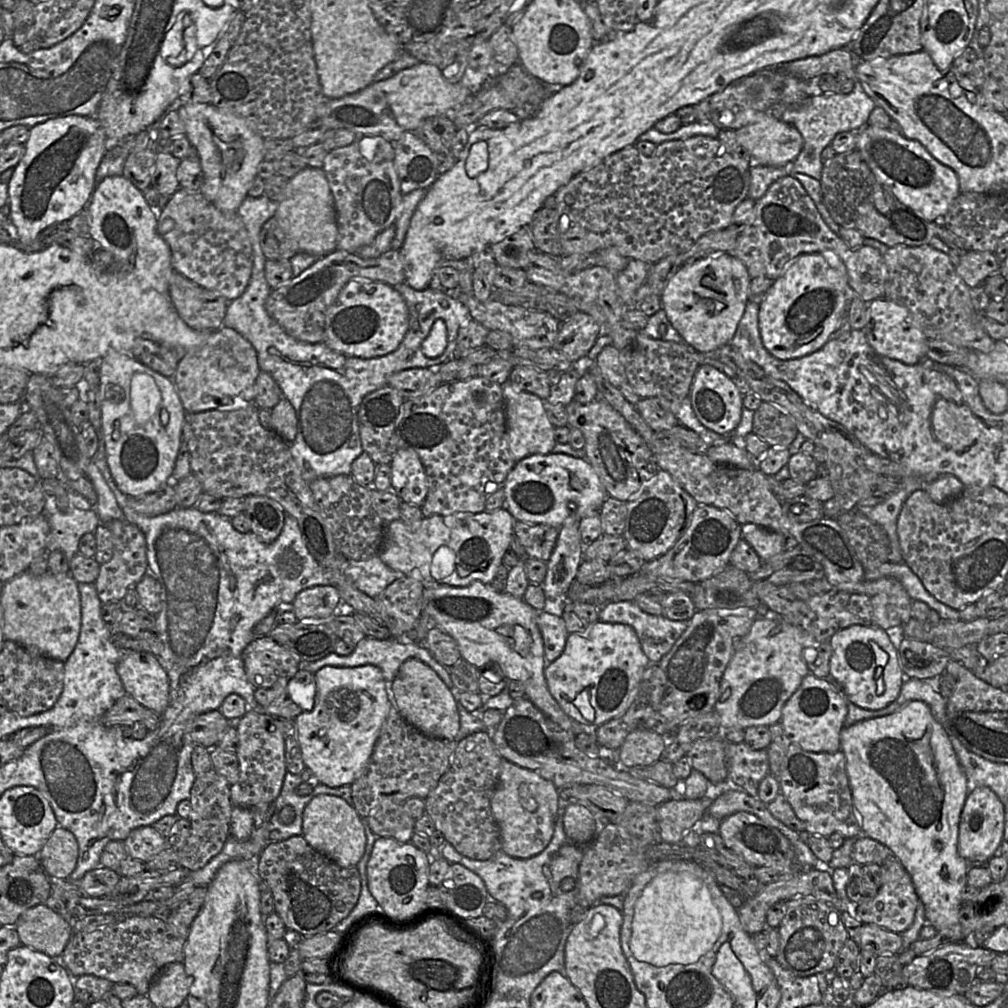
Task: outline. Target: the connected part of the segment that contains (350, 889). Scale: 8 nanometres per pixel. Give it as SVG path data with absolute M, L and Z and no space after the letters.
M302 835L292 836L283 841L268 844L256 859L256 867L258 870L259 879L268 885L273 894L274 912L281 917L287 929L297 931L304 938L332 930L339 922L341 922L344 918L346 918L349 915L349 913L356 905L360 895L361 879L357 867L338 866L336 863L327 858L325 855L313 849Z

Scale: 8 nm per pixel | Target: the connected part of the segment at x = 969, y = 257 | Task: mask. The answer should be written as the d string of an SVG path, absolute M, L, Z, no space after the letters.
M969 250L960 257L956 273L969 288L978 287L990 275L997 273L1000 262L993 252L977 252Z

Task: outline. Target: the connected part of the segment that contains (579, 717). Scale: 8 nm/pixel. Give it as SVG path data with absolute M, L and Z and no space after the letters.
M598 620L584 632L568 635L562 654L546 664L544 675L549 692L568 716L581 724L600 726L628 709L637 695L644 670L649 663L634 628L623 623Z

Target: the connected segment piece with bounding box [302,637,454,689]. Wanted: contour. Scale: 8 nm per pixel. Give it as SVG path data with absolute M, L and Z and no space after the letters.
M365 637L355 646L354 651L348 656L340 656L336 653L330 653L324 658L317 660L315 662L302 664L303 668L315 675L315 673L325 666L334 666L334 667L358 667L366 664L375 665L383 673L383 676L388 684L390 684L396 677L401 665L408 659L416 658L430 666L443 680L445 685L451 689L454 687L450 671L445 666L440 664L430 651L425 647L425 645L420 643L410 643L403 644L398 642L394 638L389 638L386 640L378 640L373 637Z

